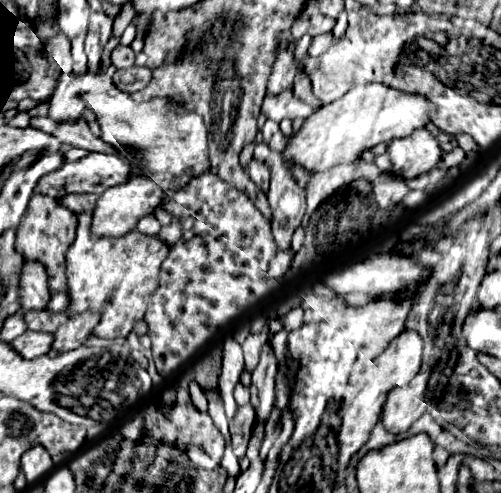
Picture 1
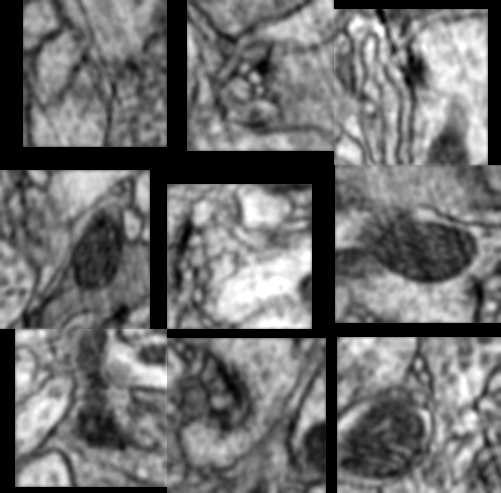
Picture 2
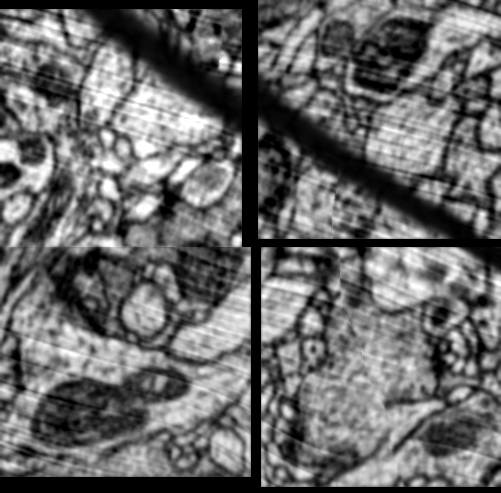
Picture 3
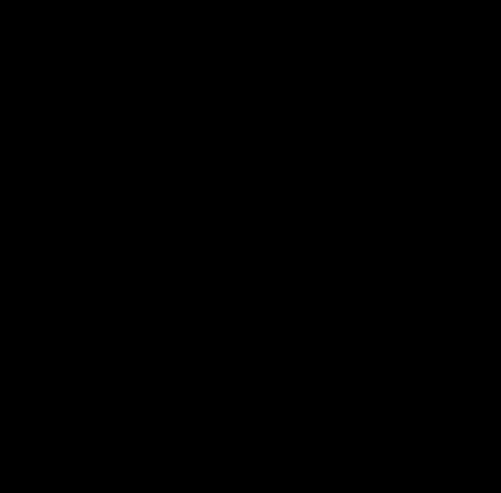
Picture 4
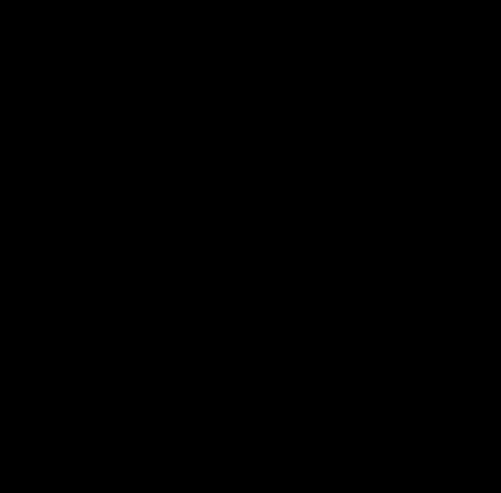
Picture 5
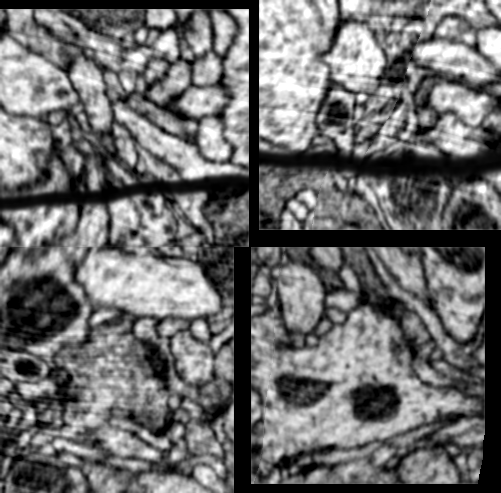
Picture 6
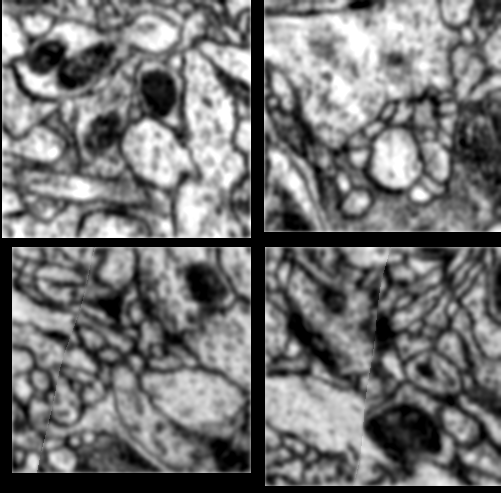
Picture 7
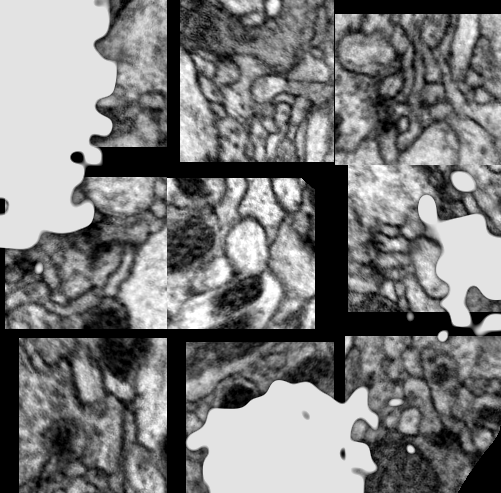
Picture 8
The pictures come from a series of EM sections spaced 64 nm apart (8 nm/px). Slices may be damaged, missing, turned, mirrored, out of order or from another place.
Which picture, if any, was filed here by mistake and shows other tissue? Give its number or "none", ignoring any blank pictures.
none

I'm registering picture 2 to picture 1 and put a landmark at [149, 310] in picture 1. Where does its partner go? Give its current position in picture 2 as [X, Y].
[423, 341]

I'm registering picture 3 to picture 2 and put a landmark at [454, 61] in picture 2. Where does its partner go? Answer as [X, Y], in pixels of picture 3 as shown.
[174, 105]

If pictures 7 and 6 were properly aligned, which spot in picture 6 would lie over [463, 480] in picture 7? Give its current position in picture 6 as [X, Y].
[11, 237]

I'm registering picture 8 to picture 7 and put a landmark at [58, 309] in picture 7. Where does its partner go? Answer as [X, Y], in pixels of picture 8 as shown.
[451, 33]

